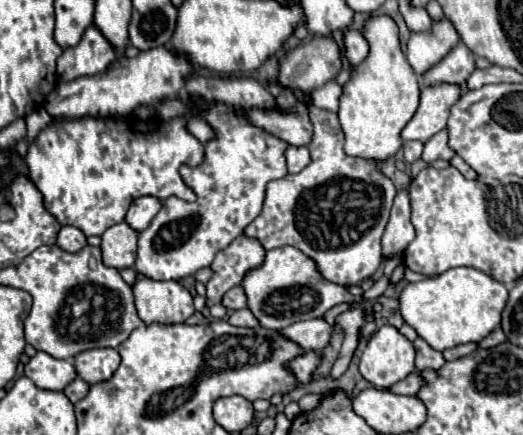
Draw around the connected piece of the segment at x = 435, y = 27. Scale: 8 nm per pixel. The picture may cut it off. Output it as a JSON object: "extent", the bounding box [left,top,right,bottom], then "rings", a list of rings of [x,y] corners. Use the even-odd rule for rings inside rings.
{"extent":[407,17,459,75],"rings":[[[443,17],[441,21],[433,21],[429,31],[411,33],[407,43],[407,61],[417,75],[427,73],[435,63],[439,63],[453,47],[459,43],[459,33],[455,25]]]}

